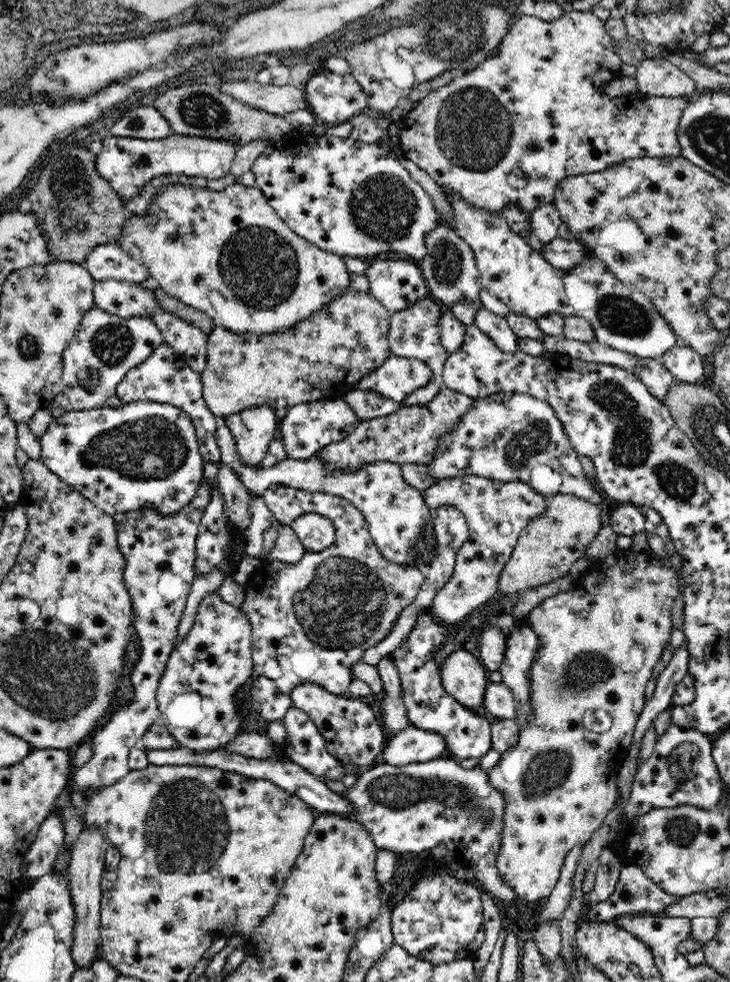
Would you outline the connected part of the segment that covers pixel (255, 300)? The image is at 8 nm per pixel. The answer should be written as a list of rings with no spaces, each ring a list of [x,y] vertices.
[[[234,184],[234,186],[228,186],[224,190],[196,190],[196,186],[168,186],[168,188],[160,190],[158,196],[154,196],[146,216],[132,214],[126,220],[126,224],[122,228],[122,234],[114,242],[132,260],[136,260],[136,262],[140,262],[140,264],[144,264],[148,268],[148,274],[160,282],[162,292],[166,292],[166,296],[170,296],[174,300],[180,300],[182,304],[188,304],[190,308],[206,312],[214,320],[216,326],[222,326],[222,328],[230,330],[232,334],[248,334],[248,332],[252,332],[252,334],[270,334],[270,336],[278,334],[282,330],[288,330],[288,328],[296,326],[302,320],[308,320],[314,312],[318,312],[324,306],[328,306],[332,300],[340,298],[346,290],[352,288],[352,280],[350,280],[352,272],[348,270],[348,266],[346,266],[342,256],[328,254],[328,252],[320,250],[318,246],[314,246],[312,242],[308,242],[306,238],[302,238],[296,232],[292,232],[278,218],[278,214],[270,208],[266,194],[262,194],[258,188],[242,186],[242,184]]]

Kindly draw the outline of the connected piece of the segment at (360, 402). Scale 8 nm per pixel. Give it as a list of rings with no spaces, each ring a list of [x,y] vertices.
[[[352,390],[350,394],[344,396],[344,400],[352,406],[354,414],[364,422],[364,420],[372,420],[372,418],[380,418],[380,416],[388,416],[392,412],[396,412],[402,404],[390,398],[382,398],[374,392],[362,392],[362,390]]]

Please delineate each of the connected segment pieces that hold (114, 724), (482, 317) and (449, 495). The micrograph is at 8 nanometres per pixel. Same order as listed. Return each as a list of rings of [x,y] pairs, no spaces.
[[[202,482],[192,502],[188,502],[188,506],[174,516],[160,516],[152,510],[124,512],[114,516],[118,548],[126,558],[124,584],[132,596],[132,614],[136,614],[134,626],[140,644],[140,660],[128,672],[132,696],[122,706],[118,706],[116,712],[112,712],[108,724],[104,724],[96,736],[92,736],[90,760],[72,774],[72,788],[76,788],[80,794],[86,794],[90,788],[112,786],[130,774],[130,750],[138,748],[140,738],[148,732],[148,728],[152,728],[152,724],[156,724],[158,718],[162,718],[156,694],[160,688],[160,678],[174,652],[176,636],[180,636],[182,614],[196,580],[196,538],[206,506],[210,504],[210,496],[210,486]]]
[[[478,308],[476,312],[476,320],[474,324],[488,336],[496,342],[496,346],[504,352],[518,352],[516,350],[516,334],[514,330],[510,328],[510,324],[502,318],[502,316],[496,316],[494,312],[488,312],[486,308]]]
[[[462,476],[452,480],[440,480],[432,488],[424,490],[422,496],[428,508],[432,510],[444,504],[452,504],[466,516],[470,526],[468,542],[456,554],[454,576],[436,594],[432,604],[436,618],[452,626],[464,622],[464,618],[470,612],[478,610],[480,604],[488,602],[496,594],[500,574],[506,568],[510,556],[514,554],[522,530],[548,510],[550,498],[542,496],[540,492],[534,492],[530,484],[524,482],[504,484],[504,482],[486,480],[484,476]]]

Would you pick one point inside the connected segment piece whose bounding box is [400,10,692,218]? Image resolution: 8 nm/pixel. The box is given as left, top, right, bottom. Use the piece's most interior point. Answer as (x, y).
(506, 135)

